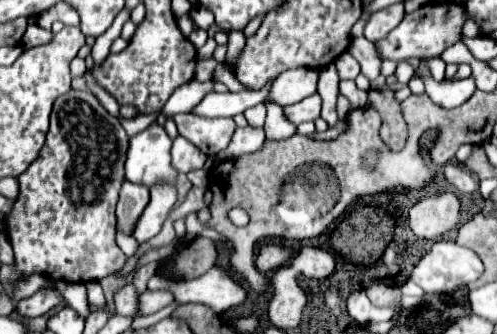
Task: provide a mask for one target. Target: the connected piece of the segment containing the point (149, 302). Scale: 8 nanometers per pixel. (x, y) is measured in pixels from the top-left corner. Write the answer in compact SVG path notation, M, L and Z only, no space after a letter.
M146 290L139 296L138 317L151 316L159 312L161 308L169 306L174 301L173 295L168 291L149 291Z

